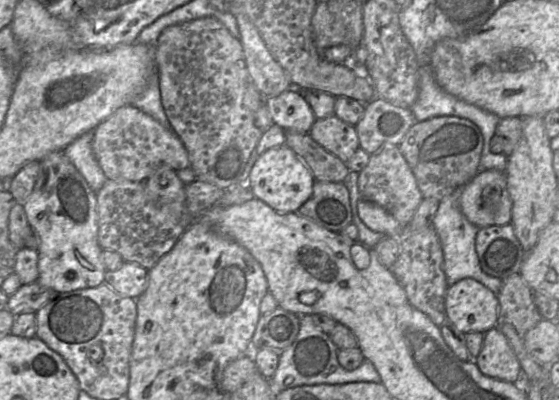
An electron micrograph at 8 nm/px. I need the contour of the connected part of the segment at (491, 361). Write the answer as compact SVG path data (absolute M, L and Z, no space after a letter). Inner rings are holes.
M497 327L484 334L481 350L473 360L480 372L488 377L519 384L523 379L519 361Z

